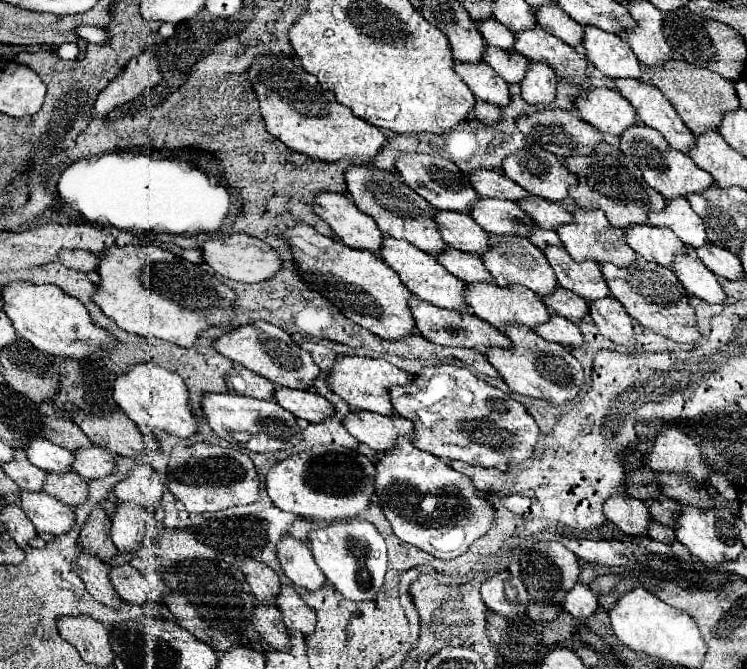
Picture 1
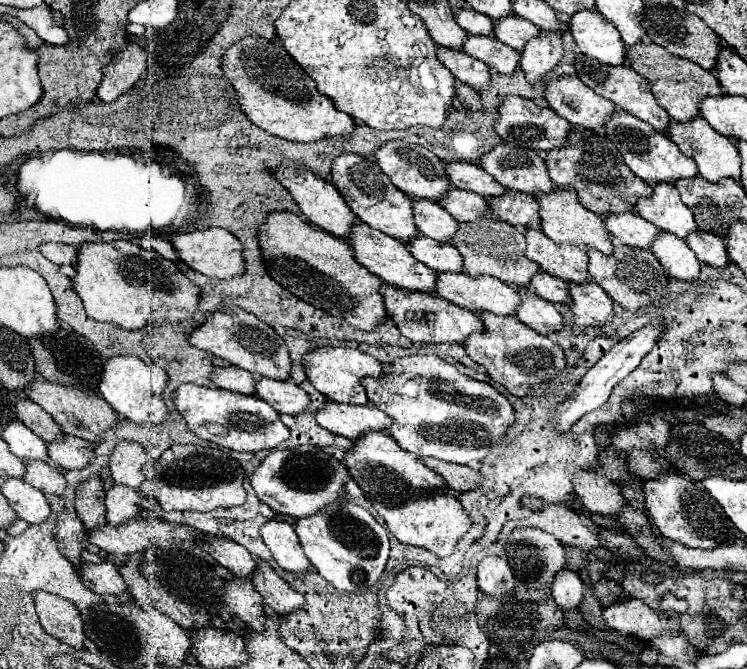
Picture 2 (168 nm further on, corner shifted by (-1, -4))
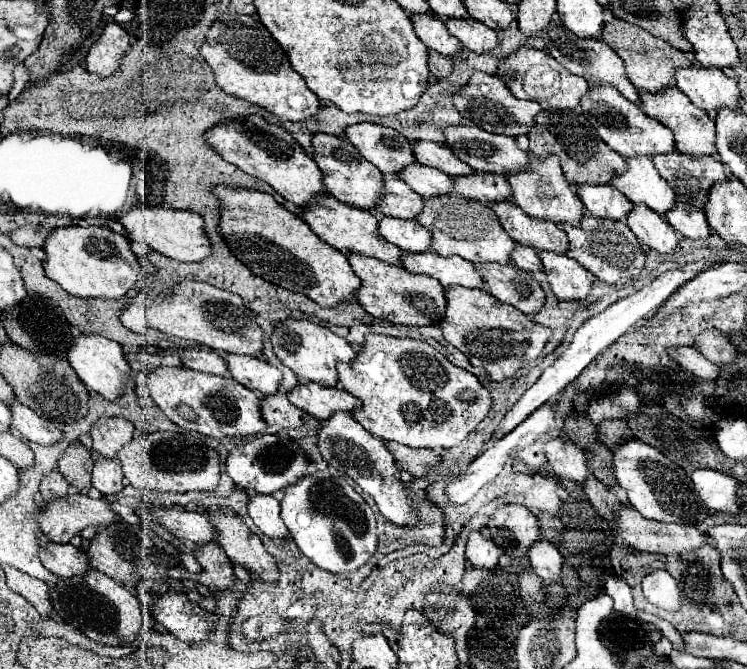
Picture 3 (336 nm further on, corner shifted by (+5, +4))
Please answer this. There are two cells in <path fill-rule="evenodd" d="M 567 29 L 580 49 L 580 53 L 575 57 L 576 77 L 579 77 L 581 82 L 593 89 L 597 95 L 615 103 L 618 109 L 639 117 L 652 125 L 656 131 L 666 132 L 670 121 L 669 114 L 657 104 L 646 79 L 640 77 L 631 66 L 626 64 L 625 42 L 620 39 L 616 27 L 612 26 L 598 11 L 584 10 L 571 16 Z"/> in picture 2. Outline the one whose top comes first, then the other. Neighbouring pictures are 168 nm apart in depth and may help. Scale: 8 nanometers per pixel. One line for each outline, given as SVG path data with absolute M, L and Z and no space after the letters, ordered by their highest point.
M579 11L571 16L569 33L573 35L580 53L595 59L604 65L623 65L625 60L625 42L620 33L608 19L598 11Z
M579 53L575 57L574 66L577 72L576 77L579 77L581 82L593 89L597 95L615 103L618 109L625 110L632 116L639 117L639 119L649 123L656 131L666 132L670 121L669 114L657 104L646 79L640 77L631 66L628 64L604 65L604 63L598 63L595 59L588 58L583 53Z

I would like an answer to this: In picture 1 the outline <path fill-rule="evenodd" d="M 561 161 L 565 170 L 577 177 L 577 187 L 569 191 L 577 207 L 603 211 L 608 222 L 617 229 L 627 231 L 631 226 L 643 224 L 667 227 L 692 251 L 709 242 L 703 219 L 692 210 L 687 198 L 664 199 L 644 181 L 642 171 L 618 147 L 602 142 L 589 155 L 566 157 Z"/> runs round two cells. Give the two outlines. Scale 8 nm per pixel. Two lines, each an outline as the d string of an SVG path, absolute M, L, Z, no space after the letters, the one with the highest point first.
M602 142L589 155L566 157L561 161L565 170L577 177L577 187L569 191L577 207L603 211L608 222L617 229L627 231L631 226L648 224L652 212L666 209L667 199L644 181L642 171L614 145Z
M687 198L667 201L664 211L652 212L648 224L671 229L692 251L709 242L703 219L692 210Z

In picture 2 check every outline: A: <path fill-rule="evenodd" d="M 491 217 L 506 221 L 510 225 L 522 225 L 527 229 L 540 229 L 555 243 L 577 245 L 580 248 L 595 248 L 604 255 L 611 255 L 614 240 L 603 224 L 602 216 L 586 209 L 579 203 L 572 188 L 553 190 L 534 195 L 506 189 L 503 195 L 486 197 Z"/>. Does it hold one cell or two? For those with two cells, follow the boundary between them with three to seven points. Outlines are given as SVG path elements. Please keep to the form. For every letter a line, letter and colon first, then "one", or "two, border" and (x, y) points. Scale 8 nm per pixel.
A: two, border (534, 195), (533, 198), (538, 204), (540, 228)

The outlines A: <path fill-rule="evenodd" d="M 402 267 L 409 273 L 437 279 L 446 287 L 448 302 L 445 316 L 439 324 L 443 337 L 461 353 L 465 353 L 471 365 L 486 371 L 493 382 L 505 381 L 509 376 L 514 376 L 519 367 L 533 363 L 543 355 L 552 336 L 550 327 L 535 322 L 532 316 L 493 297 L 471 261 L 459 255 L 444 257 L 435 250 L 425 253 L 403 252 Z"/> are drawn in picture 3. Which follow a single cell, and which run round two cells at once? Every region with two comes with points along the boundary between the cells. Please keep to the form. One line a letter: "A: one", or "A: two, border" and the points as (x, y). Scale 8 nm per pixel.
A: two, border (446, 288), (460, 285), (473, 289), (487, 290)

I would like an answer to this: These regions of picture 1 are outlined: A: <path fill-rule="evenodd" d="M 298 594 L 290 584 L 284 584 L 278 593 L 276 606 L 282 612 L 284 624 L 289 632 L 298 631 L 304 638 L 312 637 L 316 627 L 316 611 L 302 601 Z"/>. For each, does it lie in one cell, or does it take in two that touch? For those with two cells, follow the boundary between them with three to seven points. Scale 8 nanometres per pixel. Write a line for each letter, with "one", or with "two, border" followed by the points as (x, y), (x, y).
A: one

